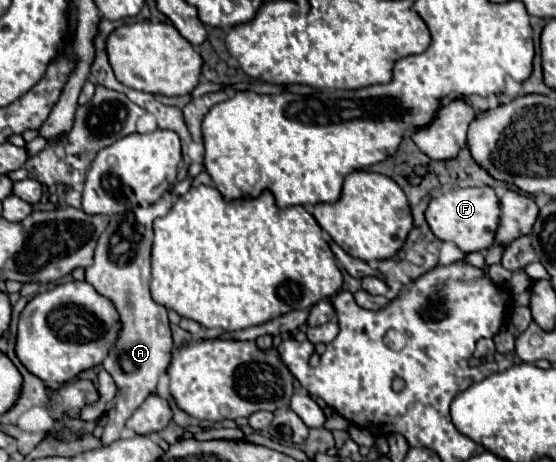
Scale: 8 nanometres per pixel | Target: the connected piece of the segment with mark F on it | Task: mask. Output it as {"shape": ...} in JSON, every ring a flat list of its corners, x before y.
{"shape":[[469,186,449,190,429,202,425,212,433,234,443,242,455,242,463,252,487,250,495,244,495,232,501,220,501,204,491,186]]}

